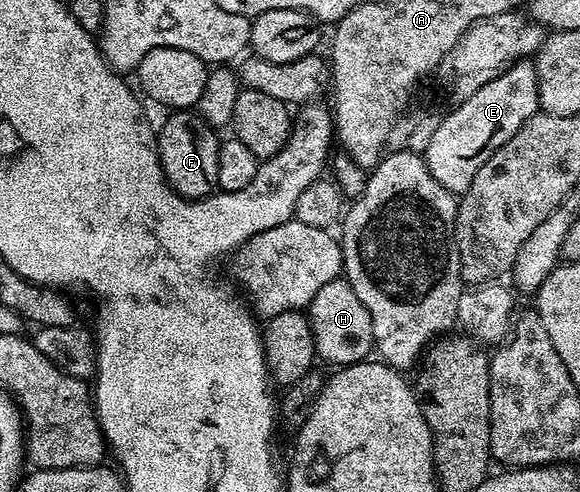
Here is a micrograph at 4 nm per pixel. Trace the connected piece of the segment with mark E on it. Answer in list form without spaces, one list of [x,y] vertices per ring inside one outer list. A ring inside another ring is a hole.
[[[520,59],[507,68],[495,81],[487,81],[471,97],[452,108],[450,115],[441,115],[435,133],[423,148],[423,158],[431,177],[443,185],[455,197],[465,194],[467,185],[475,181],[475,173],[483,169],[483,161],[491,157],[515,133],[527,119],[538,114],[539,85],[537,84],[537,65],[529,59]]]

